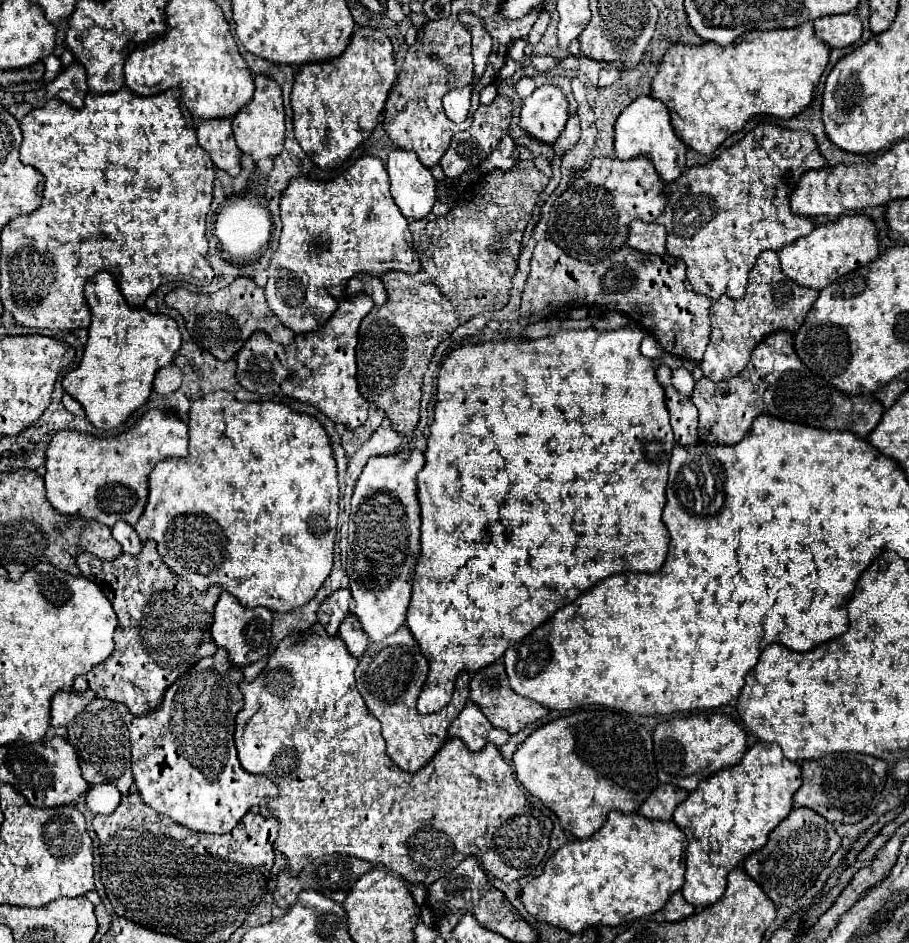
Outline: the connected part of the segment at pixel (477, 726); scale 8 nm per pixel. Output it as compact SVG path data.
M467 702L459 718L453 720L449 726L449 736L461 738L473 752L481 750L485 744L503 746L509 740L509 732L495 728L473 702Z

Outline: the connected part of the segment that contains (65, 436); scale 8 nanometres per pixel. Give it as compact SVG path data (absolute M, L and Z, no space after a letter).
M153 408L123 434L109 440L85 440L81 432L57 432L47 448L47 498L61 514L99 520L113 526L119 520L135 524L147 504L147 478L159 460L187 454L187 424L173 412Z

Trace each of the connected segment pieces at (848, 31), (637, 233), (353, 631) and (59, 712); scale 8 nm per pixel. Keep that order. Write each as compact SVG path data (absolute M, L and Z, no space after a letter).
M837 14L829 18L817 18L815 34L831 48L845 48L861 38L863 22L859 14Z
M633 220L629 224L627 244L631 248L637 248L649 254L665 254L665 242L667 242L665 226L655 222L643 222L643 220Z
M347 614L347 618L341 622L339 626L339 636L343 638L343 642L347 644L349 652L353 652L353 656L361 656L365 652L365 648L371 644L369 636L365 634L365 630L361 628L361 622L357 622L355 614Z
M61 690L51 700L51 726L67 726L75 718L75 714L81 712L93 698L93 690Z

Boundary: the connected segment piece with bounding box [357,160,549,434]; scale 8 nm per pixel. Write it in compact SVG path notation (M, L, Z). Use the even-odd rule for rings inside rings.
M519 160L511 170L487 172L481 180L463 190L463 200L457 202L449 214L429 220L413 220L409 230L419 252L421 268L417 274L405 274L401 270L389 270L381 276L387 290L387 302L373 306L363 318L357 344L357 382L361 394L381 406L393 422L393 428L401 434L411 434L419 422L421 382L427 370L427 362L433 350L451 336L451 332L465 324L471 316L483 310L499 310L509 300L511 278L517 270L517 256L523 240L523 232L533 216L537 196L547 186L549 176L541 174L531 160Z

